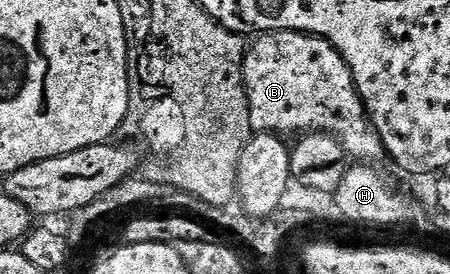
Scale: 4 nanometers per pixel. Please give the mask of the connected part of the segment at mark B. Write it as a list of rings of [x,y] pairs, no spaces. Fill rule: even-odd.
[[[281,29],[260,33],[256,42],[247,46],[244,54],[244,90],[250,107],[250,123],[253,134],[272,133],[287,135],[296,133],[331,133],[342,143],[345,154],[356,163],[380,163],[385,160],[384,144],[372,125],[364,100],[356,89],[351,67],[342,55],[326,39],[313,33],[295,33]]]

